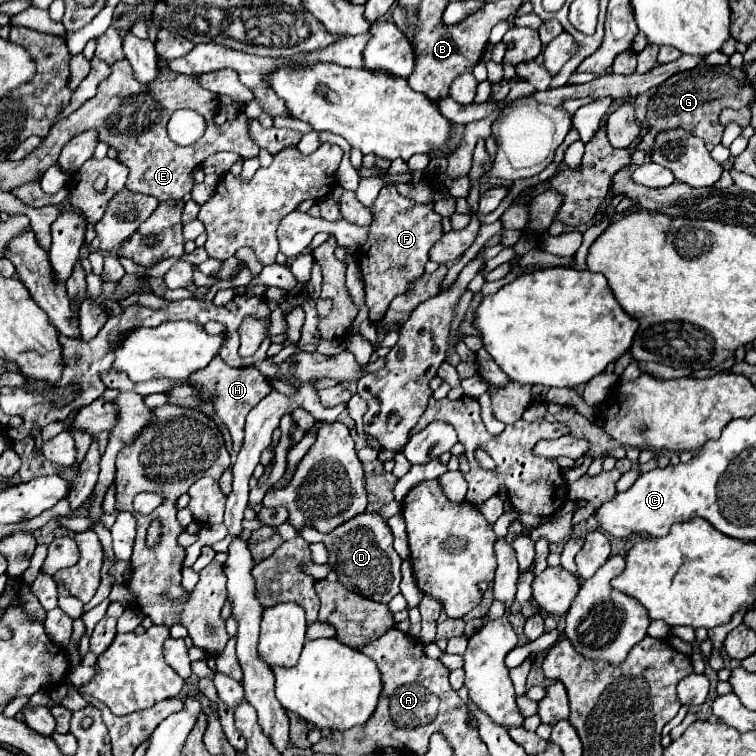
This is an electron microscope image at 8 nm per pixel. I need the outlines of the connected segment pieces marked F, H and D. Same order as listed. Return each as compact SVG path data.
M387 185L379 191L379 197L373 203L373 223L369 225L367 241L357 253L371 321L381 321L391 299L409 291L409 285L423 275L423 267L429 261L429 249L443 235L441 215L435 213L433 203L435 201L415 203L413 199L403 197L395 185Z
M215 357L205 369L201 369L201 373L193 373L191 377L203 391L213 393L217 399L213 401L217 415L223 419L223 423L229 427L231 437L233 437L233 449L239 451L241 443L243 443L243 427L245 427L245 417L249 413L249 409L253 409L265 395L269 395L269 381L265 377L261 377L261 373L257 373L257 369L233 369L227 363L223 363L221 357Z
M361 513L361 517L353 517L353 521L339 525L329 535L317 533L311 525L299 527L297 531L303 539L325 543L329 549L329 565L349 591L361 593L363 597L377 603L389 603L399 593L399 555L393 545L383 549L383 537L393 537L393 533L389 525L379 517L379 513Z

